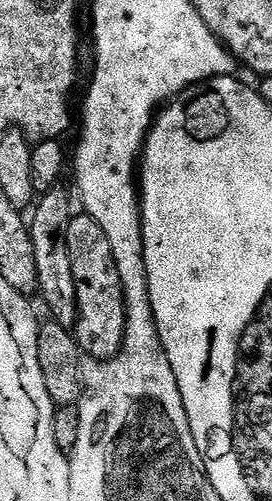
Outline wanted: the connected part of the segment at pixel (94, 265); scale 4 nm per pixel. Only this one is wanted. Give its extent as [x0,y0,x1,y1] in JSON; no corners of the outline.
[67,214,125,360]

